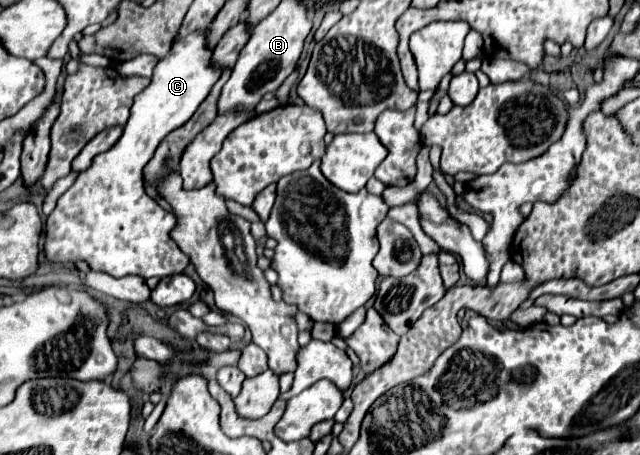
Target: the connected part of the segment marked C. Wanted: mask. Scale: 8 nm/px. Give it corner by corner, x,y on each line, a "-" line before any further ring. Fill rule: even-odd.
198,29
188,37
174,41
168,55
156,63
150,85
142,93
138,93
120,141
110,151
98,155
92,167
82,171
76,183
58,199
56,209
48,215
46,221
44,249
50,261
74,263
76,259
84,259
94,271
104,271
112,277
138,275
142,279
150,277
162,279
174,273
182,273
186,269
186,265
190,263
188,255
182,253
180,247
170,237
170,231
176,225
176,217
172,217
170,211
164,211
152,197
146,195
142,187
142,169
152,159
160,141
170,131
182,127
194,115
198,105
208,97
212,85
220,79
220,69
212,65
212,49
208,47
206,35
208,31

